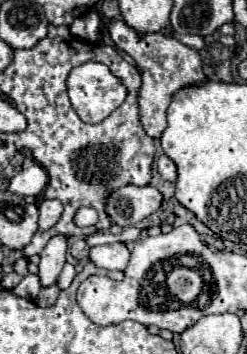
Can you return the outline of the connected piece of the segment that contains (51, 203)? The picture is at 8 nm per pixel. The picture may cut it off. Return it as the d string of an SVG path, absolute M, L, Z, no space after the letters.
M42 200L40 202L40 220L38 220L38 232L50 230L62 216L62 204L58 200Z

